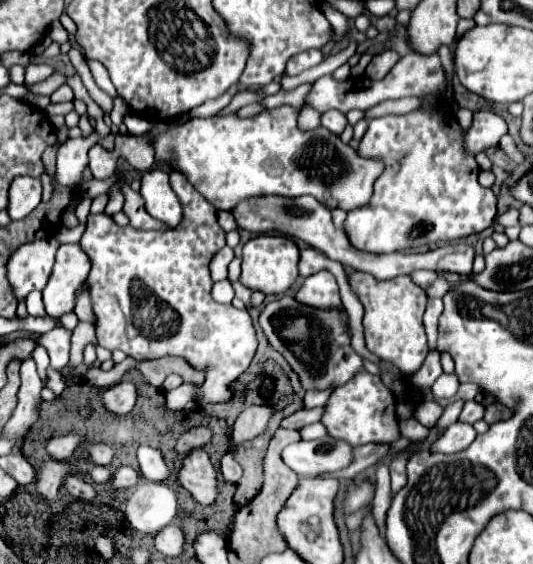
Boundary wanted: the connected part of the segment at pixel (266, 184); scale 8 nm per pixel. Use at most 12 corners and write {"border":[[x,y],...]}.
{"border":[[298,110],[190,118],[154,164],[216,208],[312,194],[360,208],[384,162]]}

